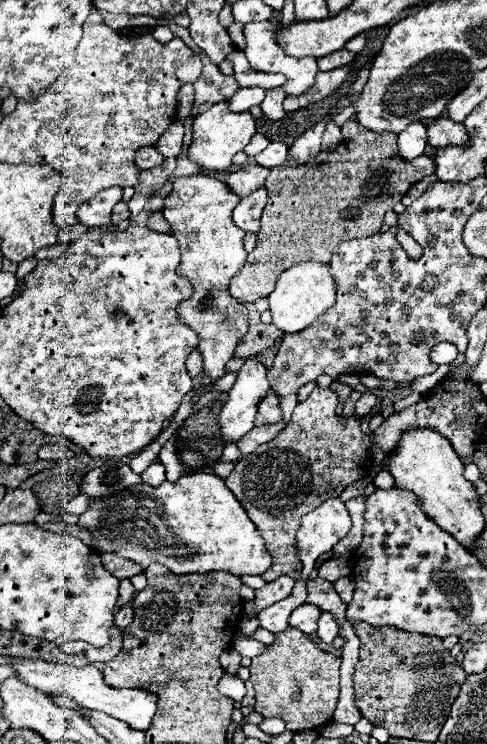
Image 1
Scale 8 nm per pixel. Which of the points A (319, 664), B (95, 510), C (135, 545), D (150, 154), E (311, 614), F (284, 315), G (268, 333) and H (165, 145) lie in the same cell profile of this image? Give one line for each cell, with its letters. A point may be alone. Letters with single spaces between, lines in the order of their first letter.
A
B C
D
E
F
G
H

